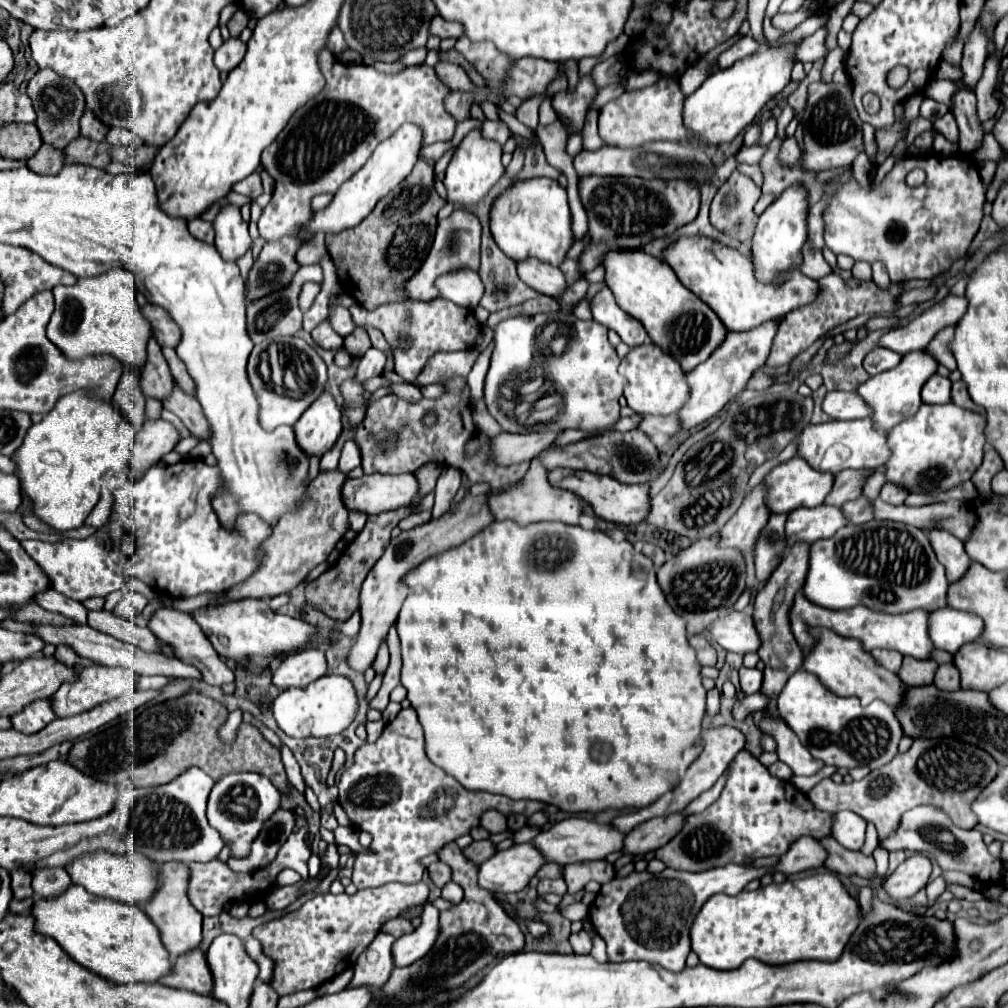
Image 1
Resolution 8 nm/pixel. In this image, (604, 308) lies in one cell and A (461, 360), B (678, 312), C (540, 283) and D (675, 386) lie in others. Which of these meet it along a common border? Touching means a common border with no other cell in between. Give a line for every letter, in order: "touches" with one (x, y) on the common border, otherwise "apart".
A: apart
B: touches (627, 312)
C: apart
D: touches (639, 344)

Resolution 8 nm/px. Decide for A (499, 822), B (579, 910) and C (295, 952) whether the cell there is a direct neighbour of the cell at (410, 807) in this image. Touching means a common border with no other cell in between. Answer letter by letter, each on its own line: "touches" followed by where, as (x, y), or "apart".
A: touches (492, 810)
B: apart
C: touches (388, 883)

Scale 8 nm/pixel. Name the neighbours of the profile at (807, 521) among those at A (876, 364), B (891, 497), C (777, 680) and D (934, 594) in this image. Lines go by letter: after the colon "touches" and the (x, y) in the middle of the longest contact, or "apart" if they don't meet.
A: apart
B: apart
C: touches (800, 540)
D: touches (830, 535)

